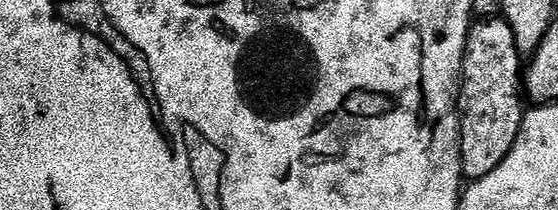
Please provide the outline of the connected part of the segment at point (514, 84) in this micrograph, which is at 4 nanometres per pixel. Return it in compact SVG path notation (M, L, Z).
M499 17L475 22L466 35L458 93L458 148L462 154L463 180L488 177L488 173L508 157L512 145L516 145L524 114L524 91L520 86L523 75L524 59L516 49L516 37L505 19Z

